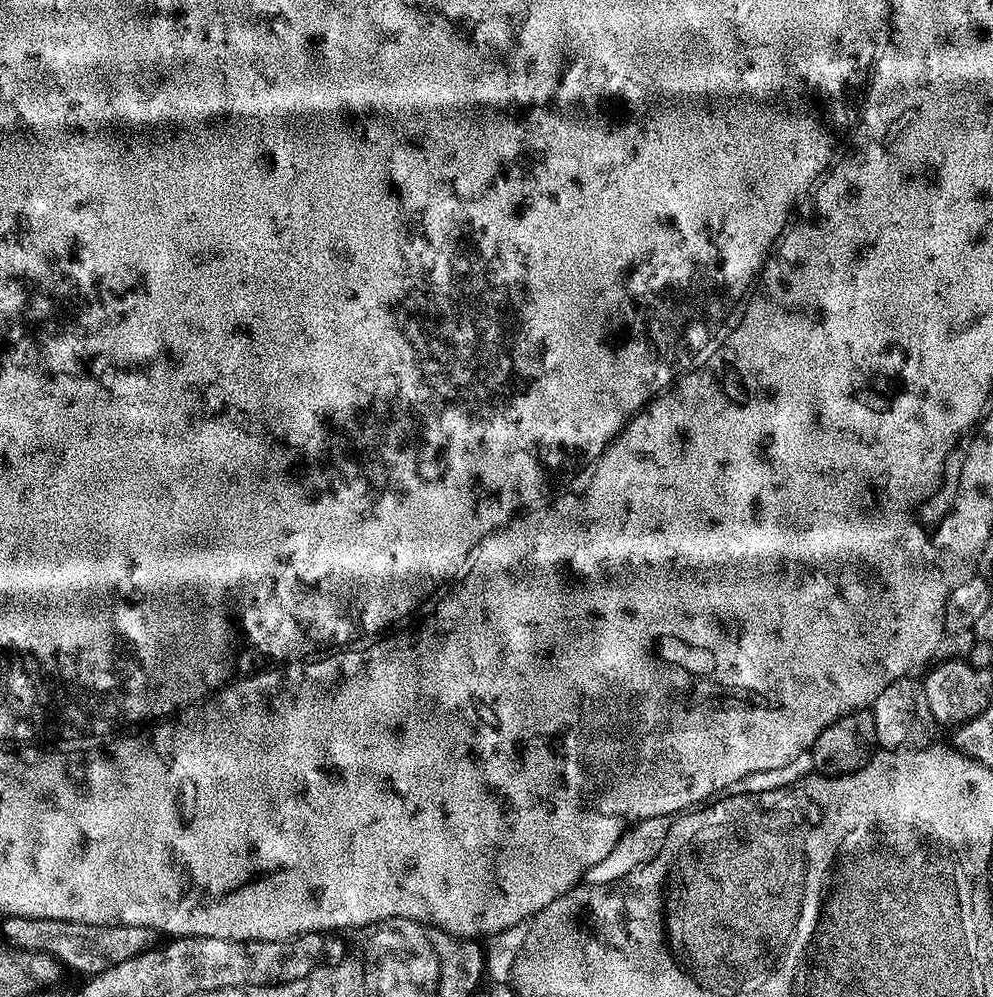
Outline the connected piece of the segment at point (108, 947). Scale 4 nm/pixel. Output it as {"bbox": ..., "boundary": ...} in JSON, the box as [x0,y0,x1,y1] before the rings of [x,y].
{"bbox":[3,916,158,977],"boundary":[[[10,916],[3,921],[4,936],[13,949],[24,954],[41,952],[44,956],[53,956],[61,960],[68,968],[76,972],[88,972],[89,977],[116,966],[120,962],[129,961],[135,955],[153,947],[157,943],[158,934],[146,926],[126,926],[125,924],[79,924],[69,920],[39,920],[38,918],[22,918]]]}

